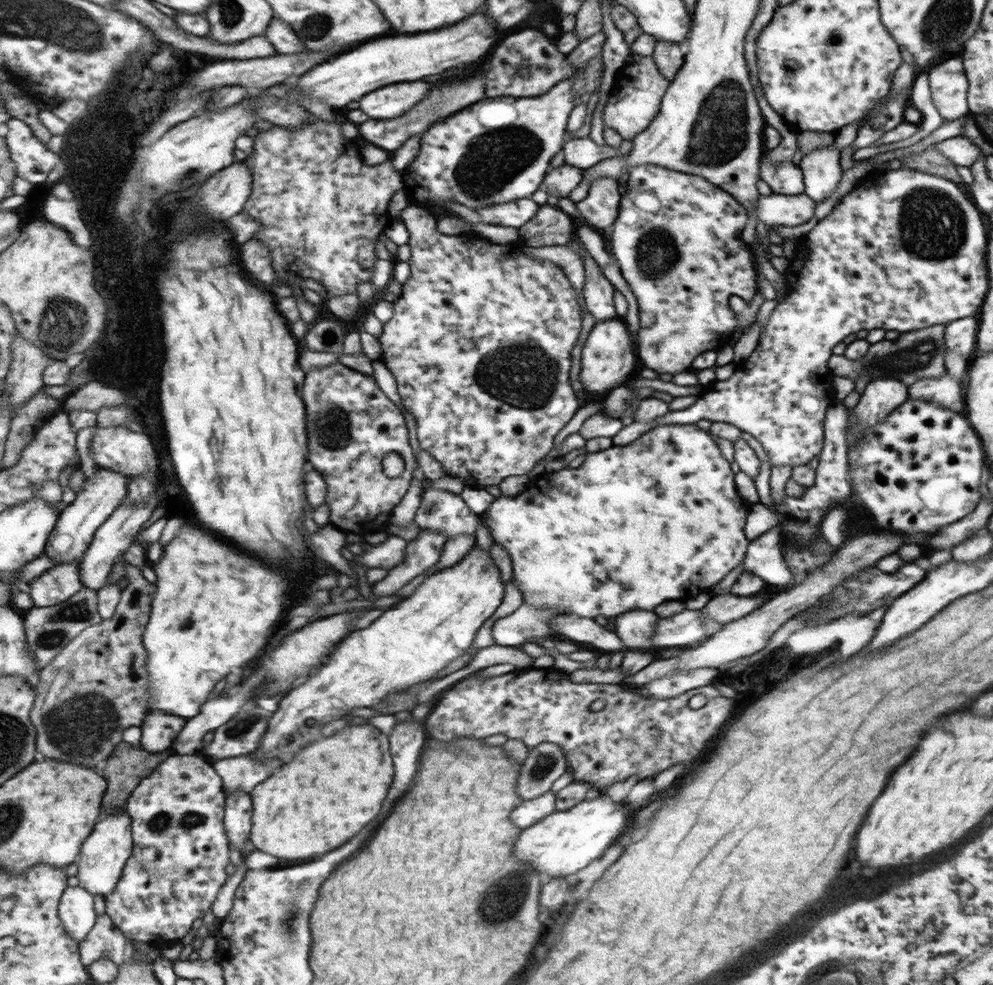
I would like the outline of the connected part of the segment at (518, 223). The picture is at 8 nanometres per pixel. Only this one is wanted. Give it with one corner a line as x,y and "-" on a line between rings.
520,198
515,202
494,204
475,210
483,222
520,229
529,219
532,219
540,205
530,198

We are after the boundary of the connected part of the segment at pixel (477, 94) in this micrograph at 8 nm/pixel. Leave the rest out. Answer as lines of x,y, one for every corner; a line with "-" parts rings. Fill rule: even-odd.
488,59
483,60
485,64
477,68
477,72
473,76
463,76
461,82
445,82
441,86
435,87
433,92
430,92
415,108
412,108
413,112
409,112
407,116
401,116
401,118
395,118
395,120
368,120
365,124
357,126
359,130
359,136
366,138
370,143
377,145
379,148
385,149
393,153
398,148
404,146
403,142
407,142
409,137
421,135
423,136
433,124
439,120
445,120
449,118
451,114
455,114
476,102
479,102
483,98
483,94
486,94
486,72
488,70

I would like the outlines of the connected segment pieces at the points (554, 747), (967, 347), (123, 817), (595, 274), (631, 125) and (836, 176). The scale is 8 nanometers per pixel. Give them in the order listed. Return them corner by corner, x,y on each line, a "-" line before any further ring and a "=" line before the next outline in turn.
544,742
539,746
533,747
529,751
529,756
522,765
520,780
518,780
518,793
523,800
533,800
553,788
553,782
559,780
566,771
566,760
563,749
558,744
=
966,316
944,325
944,345
948,351
958,352
963,360
969,362
969,354
975,346
975,332
977,332
976,317
=
126,808
110,815
104,815
85,842
77,858
77,877
80,885
94,895
98,894
106,898
116,890
117,884
121,882
125,866
132,859
135,849
132,822
134,820
=
591,255
581,258
584,268
582,297
586,311
601,322
615,318
612,284
605,278
601,267
=
652,55
629,56
621,74
613,83
613,90
603,105
602,124
615,130
622,140
631,141
636,138
640,132
650,126
654,117
660,112
660,103
669,83
670,81
656,69
=
831,143
811,150
801,158
798,166
804,175
804,193
814,203
821,202
836,190
843,174
839,167
839,153
835,143

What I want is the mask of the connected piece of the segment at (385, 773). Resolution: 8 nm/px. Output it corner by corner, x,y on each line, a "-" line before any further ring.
349,726
331,738
313,742
250,792
254,804
250,838
254,848
278,860
313,860
325,856
347,844
381,814
393,776
395,770
389,752
389,736
375,726

